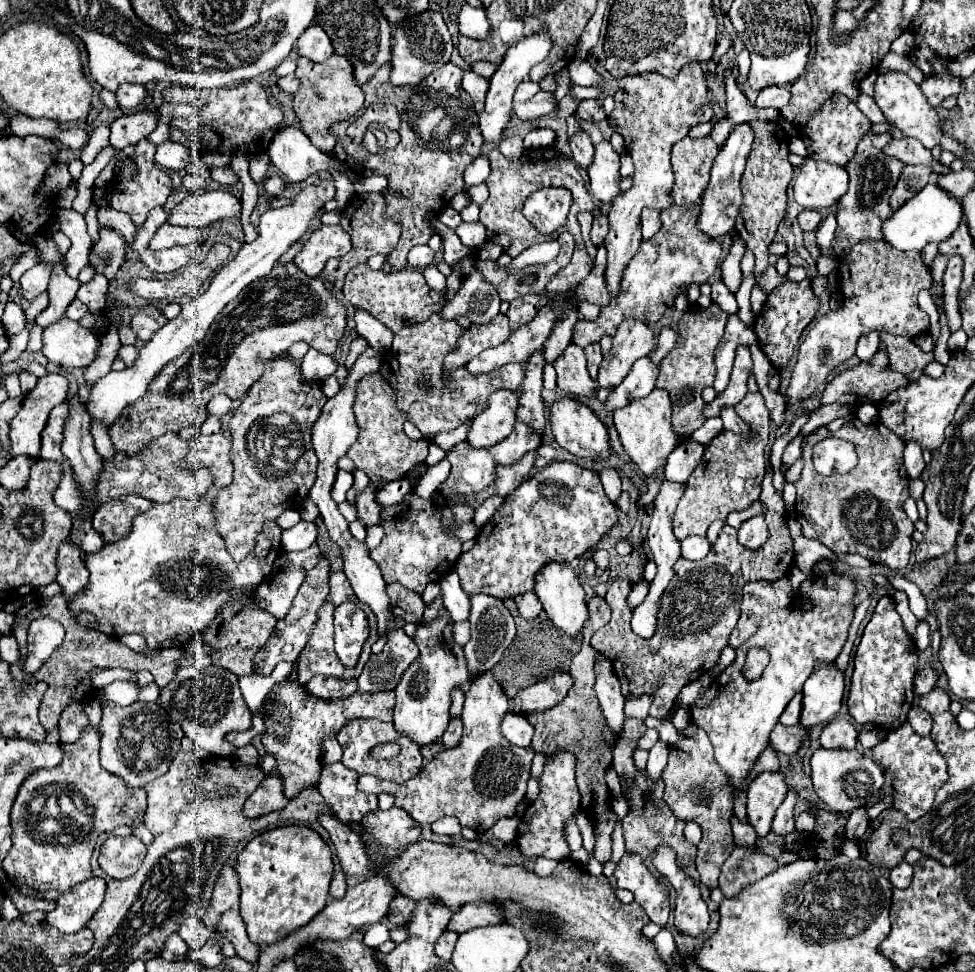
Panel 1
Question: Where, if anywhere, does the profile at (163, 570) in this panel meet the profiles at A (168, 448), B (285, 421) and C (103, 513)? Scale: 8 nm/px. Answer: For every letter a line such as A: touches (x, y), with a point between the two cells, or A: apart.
A: touches (191, 496)
B: touches (213, 510)
C: touches (130, 525)

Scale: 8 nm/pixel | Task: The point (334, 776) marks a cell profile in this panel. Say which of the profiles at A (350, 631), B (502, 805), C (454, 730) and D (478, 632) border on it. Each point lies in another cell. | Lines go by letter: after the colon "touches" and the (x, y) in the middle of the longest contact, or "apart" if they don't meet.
A: apart
B: touches (364, 791)
C: apart
D: apart

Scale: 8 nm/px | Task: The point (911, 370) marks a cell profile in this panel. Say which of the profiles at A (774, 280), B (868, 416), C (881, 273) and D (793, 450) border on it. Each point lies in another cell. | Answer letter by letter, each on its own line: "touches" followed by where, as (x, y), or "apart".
A: apart
B: apart
C: touches (896, 335)
D: apart

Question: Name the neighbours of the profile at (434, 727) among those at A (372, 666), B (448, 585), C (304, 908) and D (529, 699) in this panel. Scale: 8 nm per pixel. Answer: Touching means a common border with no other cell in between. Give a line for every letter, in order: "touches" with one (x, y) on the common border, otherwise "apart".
A: touches (411, 663)
B: touches (449, 616)
C: apart
D: apart

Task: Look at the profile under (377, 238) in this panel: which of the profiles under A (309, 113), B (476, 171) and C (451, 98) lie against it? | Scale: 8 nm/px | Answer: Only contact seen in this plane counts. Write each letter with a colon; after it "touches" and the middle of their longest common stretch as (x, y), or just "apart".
A: apart
B: apart
C: touches (391, 218)

